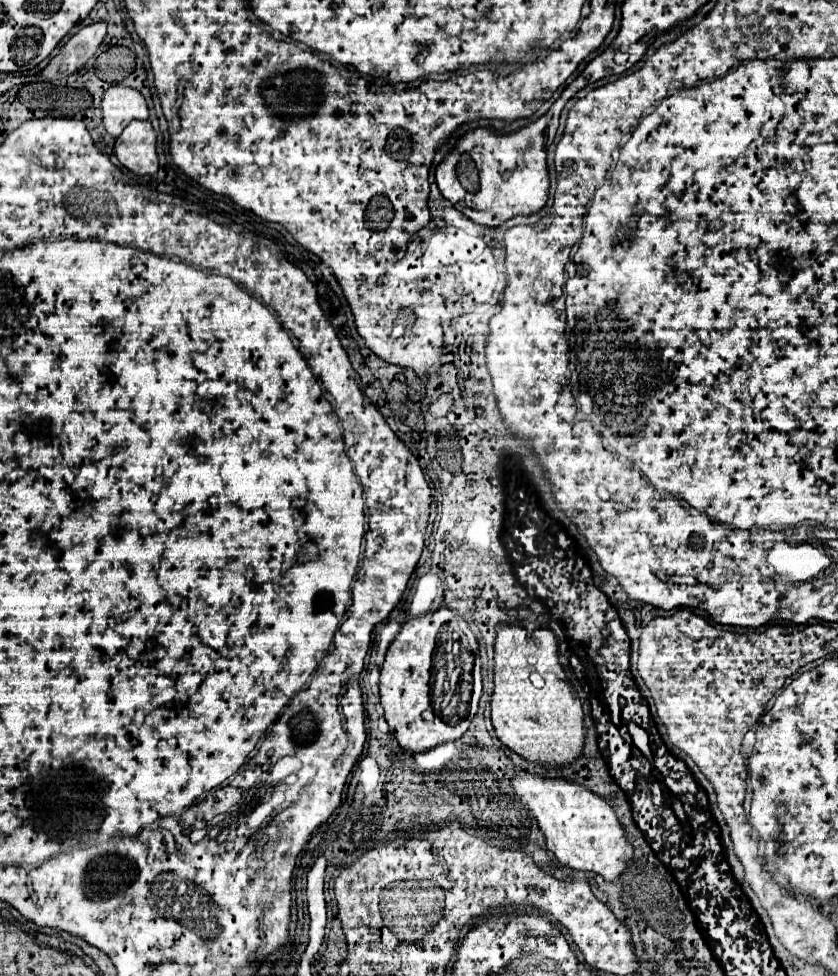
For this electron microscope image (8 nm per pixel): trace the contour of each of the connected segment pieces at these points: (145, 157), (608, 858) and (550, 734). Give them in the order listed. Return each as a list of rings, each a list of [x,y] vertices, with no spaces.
[[[133,120],[115,142],[115,156],[131,172],[145,176],[159,170],[155,130],[149,120]]]
[[[515,770],[509,780],[517,798],[535,814],[547,848],[557,860],[575,870],[591,870],[613,882],[625,868],[633,854],[633,846],[625,838],[613,808],[583,784],[567,778],[543,778],[527,770]]]
[[[499,624],[495,636],[495,688],[491,696],[491,720],[497,738],[531,762],[571,764],[581,756],[585,742],[583,710],[573,696],[571,682],[559,664],[559,648],[553,630],[525,630],[517,624]]]

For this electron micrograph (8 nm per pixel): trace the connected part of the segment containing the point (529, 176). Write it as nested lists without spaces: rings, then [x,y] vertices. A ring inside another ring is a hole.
[[[549,110],[545,116],[509,134],[501,134],[495,128],[487,126],[469,130],[455,142],[451,152],[437,166],[437,184],[441,194],[459,212],[463,212],[467,218],[483,226],[499,226],[515,214],[533,214],[541,210],[547,202],[547,190],[549,190],[545,150],[555,138],[557,124],[559,116],[553,116],[553,110]],[[463,152],[467,152],[477,164],[479,170],[477,192],[467,192],[457,180],[455,164]]]

